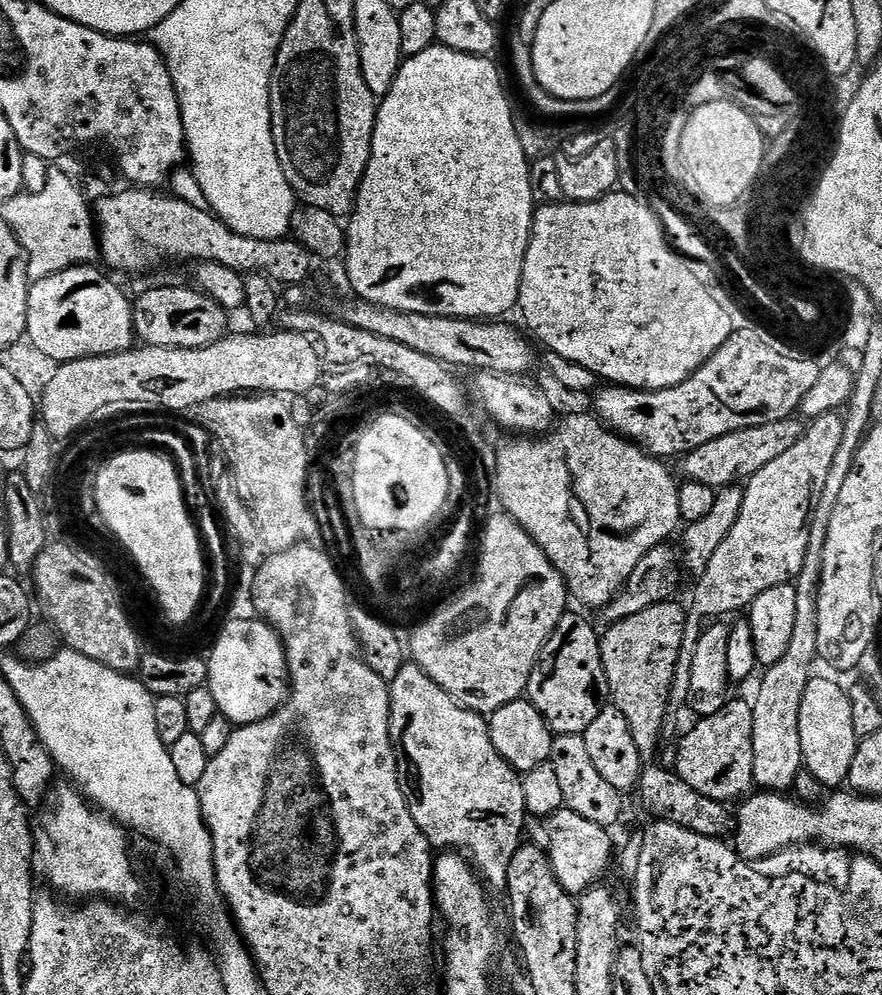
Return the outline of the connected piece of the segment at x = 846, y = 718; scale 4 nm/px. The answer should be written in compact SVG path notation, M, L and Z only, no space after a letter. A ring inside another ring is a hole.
M813 675L806 686L806 694L802 694L798 734L802 734L804 768L825 789L839 789L847 781L858 743L858 737L854 734L854 717L850 711L848 688L828 676Z

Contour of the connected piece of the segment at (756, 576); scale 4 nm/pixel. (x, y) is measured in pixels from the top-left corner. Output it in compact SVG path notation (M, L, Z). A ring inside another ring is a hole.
M840 412L822 414L805 427L802 438L794 442L786 454L774 458L758 474L746 481L742 514L738 514L738 522L734 522L734 530L726 534L722 546L714 550L714 558L710 558L710 566L699 573L696 589L692 592L692 608L700 616L708 618L728 618L731 612L743 613L751 608L758 594L770 590L773 586L782 586L795 581L802 570L802 562L806 562L806 550L810 546L810 526L814 518L814 510L818 510L822 490L826 487L826 477L830 475L830 465L834 462L836 451L842 443L844 417Z

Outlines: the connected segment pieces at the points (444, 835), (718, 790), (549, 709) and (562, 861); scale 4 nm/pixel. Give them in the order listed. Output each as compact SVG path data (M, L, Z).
M405 662L388 690L390 734L396 750L396 769L404 797L418 830L436 850L459 850L466 854L483 883L500 894L507 893L507 870L522 845L526 798L522 798L522 776L494 750L488 721L456 701L414 662Z
M729 699L718 714L695 722L697 724L685 734L676 752L676 775L699 796L711 800L729 802L747 797L754 788L754 714L751 703L747 699Z
M575 610L569 611L560 619L554 634L550 634L546 646L540 651L540 657L536 659L536 664L528 679L526 699L538 709L555 735L581 735L588 729L590 722L598 718L602 707L600 692L602 696L605 688L598 628L596 632L595 626L586 617L579 616Z
M566 807L543 817L537 824L540 825L536 828L535 843L547 851L557 881L567 892L572 894L577 890L585 890L604 880L604 871L612 864L612 840L608 837L609 829L587 821Z

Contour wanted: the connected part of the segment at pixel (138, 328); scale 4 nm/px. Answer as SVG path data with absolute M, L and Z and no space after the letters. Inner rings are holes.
M152 288L135 297L132 321L136 340L141 345L150 348L205 348L226 335L229 331L229 313L217 300L192 288Z

